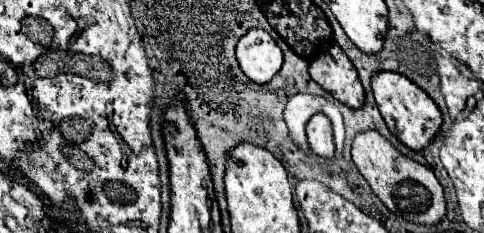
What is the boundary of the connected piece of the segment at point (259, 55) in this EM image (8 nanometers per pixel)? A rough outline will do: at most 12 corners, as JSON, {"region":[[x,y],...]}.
{"region":[[265,29],[247,31],[235,47],[239,67],[269,83],[283,53]]}

